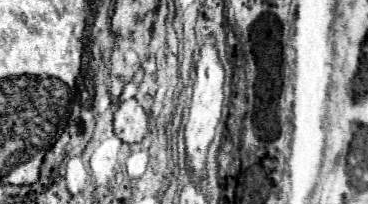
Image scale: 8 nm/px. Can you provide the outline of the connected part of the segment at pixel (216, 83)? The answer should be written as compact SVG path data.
M207 36L205 44L201 48L201 56L197 62L197 74L195 74L195 84L193 84L193 102L191 102L191 112L189 120L185 126L185 146L187 146L187 160L189 168L193 170L193 178L203 174L205 168L205 158L207 158L207 148L215 136L215 128L221 120L221 110L223 110L223 82L225 82L225 70L219 60L219 52L215 46L215 38Z

